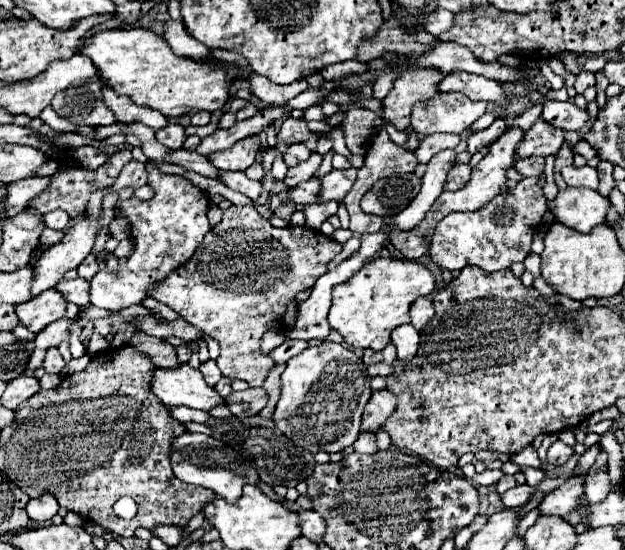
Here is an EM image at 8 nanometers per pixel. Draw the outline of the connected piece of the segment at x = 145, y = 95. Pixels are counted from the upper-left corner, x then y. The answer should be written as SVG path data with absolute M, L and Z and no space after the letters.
M115 28L97 32L95 36L83 38L77 52L93 60L101 80L117 94L131 96L139 106L159 110L163 116L177 118L197 110L215 112L229 102L229 88L233 84L233 80L227 80L227 68L231 68L229 62L175 56L171 48L167 48L167 40L147 28Z

